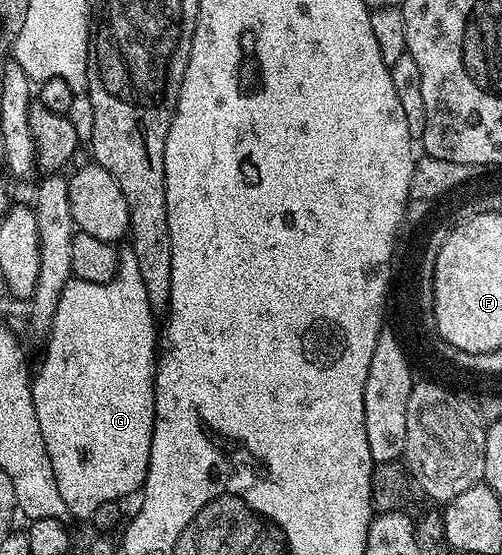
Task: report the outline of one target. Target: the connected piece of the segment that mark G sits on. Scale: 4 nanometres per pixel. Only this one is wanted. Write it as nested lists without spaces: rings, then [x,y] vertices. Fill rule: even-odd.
[[[125,252],[120,255],[121,267],[117,270],[115,277],[109,282],[103,284],[91,284],[87,280],[82,278],[72,277],[69,283],[63,288],[63,292],[59,296],[59,304],[55,308],[55,316],[51,325],[48,327],[47,333],[49,333],[49,343],[45,346],[45,359],[41,362],[41,367],[36,367],[35,377],[32,379],[33,383],[33,403],[35,404],[35,416],[39,420],[39,432],[43,432],[43,444],[47,448],[47,456],[51,460],[51,468],[55,472],[55,484],[59,484],[59,492],[63,496],[63,501],[66,502],[70,515],[75,519],[83,518],[83,520],[89,520],[92,514],[95,512],[99,504],[104,504],[108,501],[121,502],[125,500],[128,494],[136,495],[138,491],[145,485],[145,477],[147,476],[147,468],[149,467],[149,457],[151,456],[151,440],[153,439],[153,376],[157,373],[157,355],[159,353],[159,326],[155,321],[155,315],[151,304],[147,298],[147,288],[143,286],[143,276],[139,276],[139,264],[135,260],[135,256],[131,252]]]

